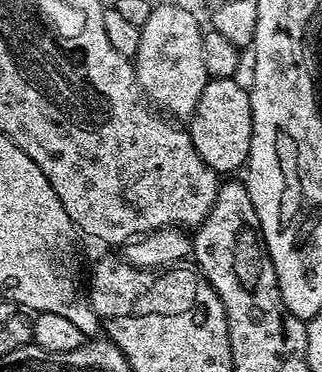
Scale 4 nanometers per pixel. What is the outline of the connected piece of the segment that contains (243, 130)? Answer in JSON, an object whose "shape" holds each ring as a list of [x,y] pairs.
{"shape":[[[216,77],[207,80],[204,91],[200,95],[200,103],[196,103],[196,111],[188,119],[188,132],[192,139],[192,147],[196,147],[196,155],[204,159],[204,163],[219,175],[234,175],[245,166],[250,157],[252,143],[252,107],[250,91],[234,77]]]}

